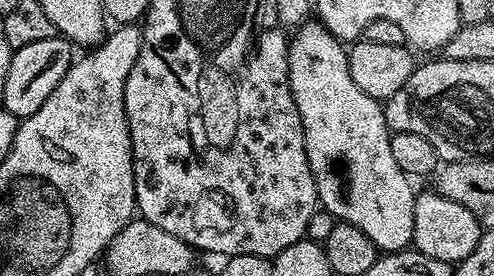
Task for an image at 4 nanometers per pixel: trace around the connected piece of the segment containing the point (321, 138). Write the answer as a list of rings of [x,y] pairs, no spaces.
[[[306,22],[302,24],[300,28],[292,33],[288,46],[291,94],[295,98],[295,106],[299,110],[299,118],[303,122],[307,162],[311,166],[311,174],[315,178],[317,199],[320,207],[324,211],[326,208],[334,216],[332,218],[334,221],[350,224],[351,226],[359,226],[359,230],[363,230],[363,234],[367,234],[367,238],[371,238],[371,242],[382,253],[388,254],[408,249],[413,243],[413,231],[415,230],[415,188],[409,185],[412,184],[410,177],[406,176],[403,170],[399,170],[398,164],[395,163],[395,157],[391,155],[391,129],[385,121],[385,109],[382,101],[363,94],[363,90],[359,90],[359,86],[355,86],[355,78],[351,78],[351,70],[349,69],[349,53],[346,45],[342,41],[335,39],[320,22]]]

